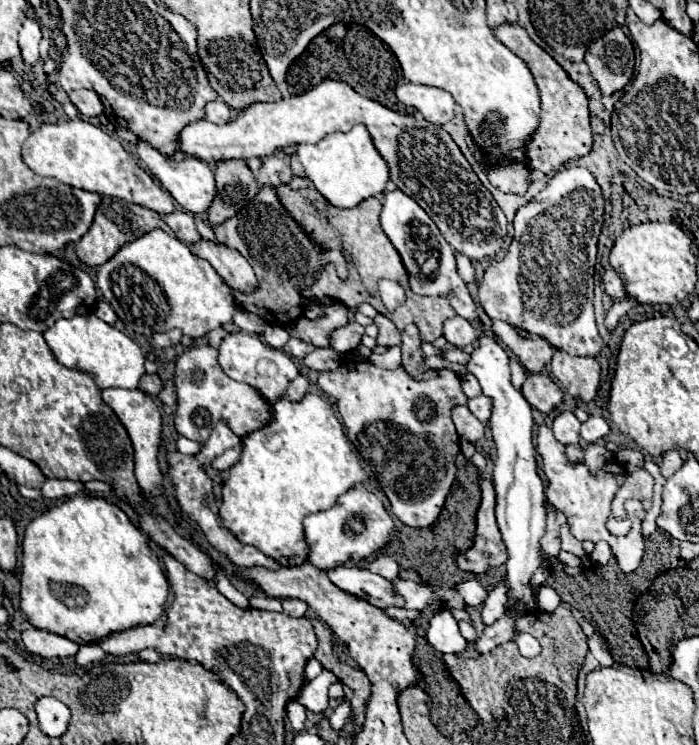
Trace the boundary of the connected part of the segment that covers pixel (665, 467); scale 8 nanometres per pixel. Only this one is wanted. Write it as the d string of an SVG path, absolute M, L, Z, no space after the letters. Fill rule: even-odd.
M678 450L670 451L664 454L660 469L661 474L665 479L672 476L683 464L683 459Z

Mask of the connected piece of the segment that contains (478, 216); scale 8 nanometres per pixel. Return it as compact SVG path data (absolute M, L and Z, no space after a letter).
M323 80L323 84L313 86L311 90L307 90L301 96L283 98L281 102L251 104L229 124L219 126L219 124L211 124L207 120L193 122L181 132L181 148L179 150L185 152L185 154L191 154L191 156L197 156L205 162L229 160L229 158L249 160L253 156L265 158L275 150L291 148L291 146L297 146L301 142L317 144L323 136L327 136L331 132L349 132L355 124L363 124L369 130L369 136L371 136L377 152L389 164L391 180L397 184L397 188L401 188L403 192L409 192L409 196L413 196L413 200L417 200L417 204L421 204L421 208L425 208L425 212L429 212L429 216L433 218L433 222L437 224L437 228L441 230L445 240L449 240L449 244L459 254L463 254L463 256L467 256L475 262L497 258L497 254L505 246L505 238L507 238L507 232L509 232L507 230L507 218L505 218L503 210L499 208L499 204L495 202L495 198L491 196L491 192L481 184L481 180L473 172L471 164L461 154L459 146L449 136L449 132L445 132L441 126L435 126L435 124L423 120L423 118L419 122L413 116L397 114L397 112L385 108L379 102L363 98L361 94L357 94L345 82Z

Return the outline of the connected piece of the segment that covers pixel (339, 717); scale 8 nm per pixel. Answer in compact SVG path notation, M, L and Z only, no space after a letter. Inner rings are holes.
M341 702L341 704L335 708L335 712L329 716L329 722L331 722L333 728L343 728L343 726L349 722L351 714L353 714L351 704L349 704L349 702Z

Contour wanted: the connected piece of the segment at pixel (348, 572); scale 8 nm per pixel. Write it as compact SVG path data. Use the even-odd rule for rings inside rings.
M337 566L337 568L329 570L327 576L343 592L349 592L353 596L367 594L367 602L377 608L385 608L385 606L399 606L401 608L401 598L395 596L391 582L369 572L369 570Z

